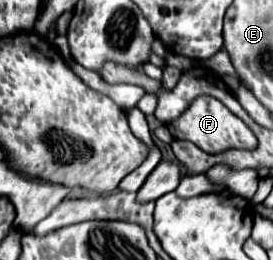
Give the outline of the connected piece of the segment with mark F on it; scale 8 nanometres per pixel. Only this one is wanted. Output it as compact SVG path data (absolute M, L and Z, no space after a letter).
M209 95L197 97L189 105L189 109L179 119L171 121L167 127L175 139L193 141L197 147L201 147L207 153L221 153L229 147L239 147L239 149L255 149L257 147L255 133L237 115L233 115L221 101L217 101Z

